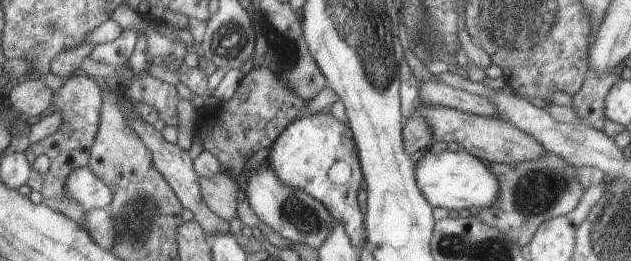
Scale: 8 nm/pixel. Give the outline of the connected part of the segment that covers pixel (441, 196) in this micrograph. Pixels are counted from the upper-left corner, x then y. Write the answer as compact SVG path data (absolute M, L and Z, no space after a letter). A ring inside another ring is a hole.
M428 151L422 152L417 157L416 181L431 206L444 208L449 212L469 208L491 208L500 201L502 195L500 179L492 172L490 165L466 152L450 153L445 151L435 155Z

